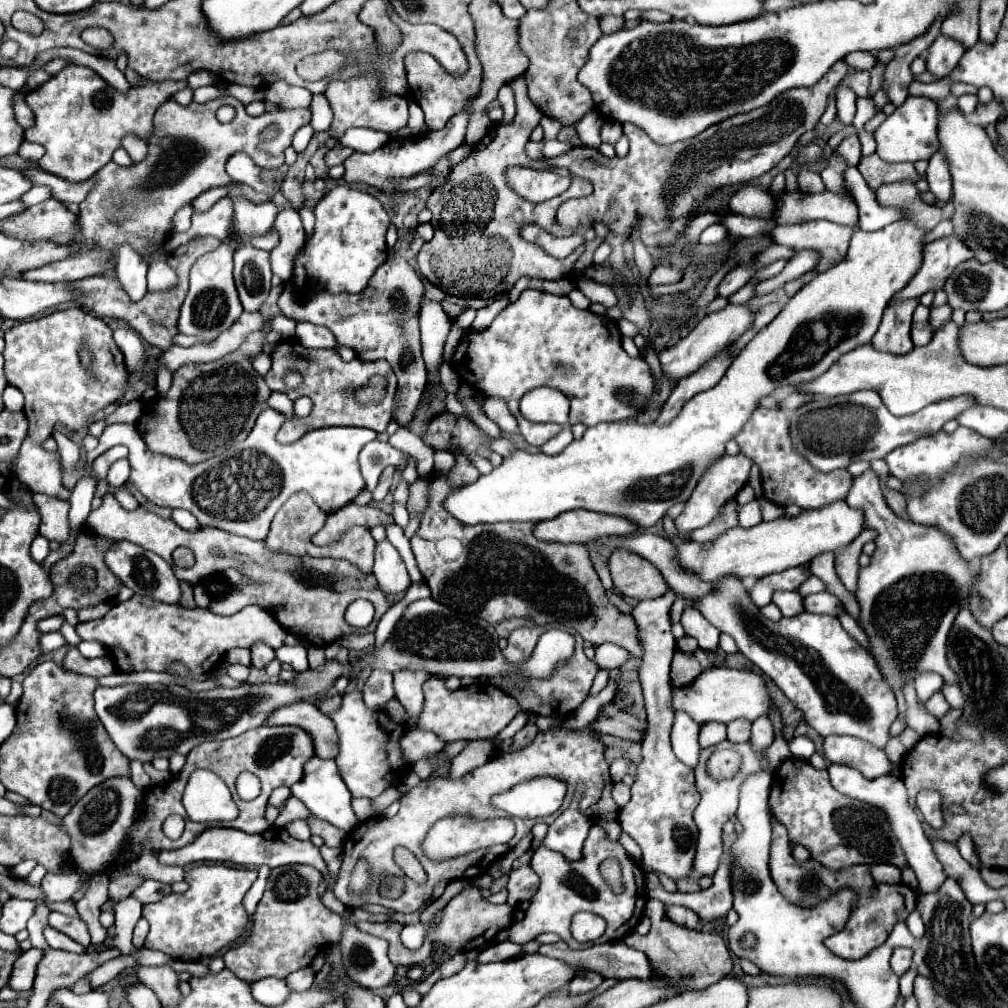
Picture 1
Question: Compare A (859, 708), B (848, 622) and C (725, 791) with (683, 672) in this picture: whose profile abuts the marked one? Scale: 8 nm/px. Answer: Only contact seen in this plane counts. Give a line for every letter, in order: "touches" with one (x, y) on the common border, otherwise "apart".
A: apart
B: apart
C: apart

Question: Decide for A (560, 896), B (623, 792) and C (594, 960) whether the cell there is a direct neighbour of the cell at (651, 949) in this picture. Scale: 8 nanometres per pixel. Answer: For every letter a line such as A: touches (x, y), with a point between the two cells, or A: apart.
A: touches (644, 906)
B: apart
C: touches (642, 951)

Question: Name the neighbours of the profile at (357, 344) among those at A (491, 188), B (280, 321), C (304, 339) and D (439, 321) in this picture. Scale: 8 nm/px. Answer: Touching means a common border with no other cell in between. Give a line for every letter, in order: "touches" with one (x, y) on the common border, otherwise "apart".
A: touches (418, 272)
B: touches (289, 317)
C: touches (321, 325)
D: touches (420, 339)

